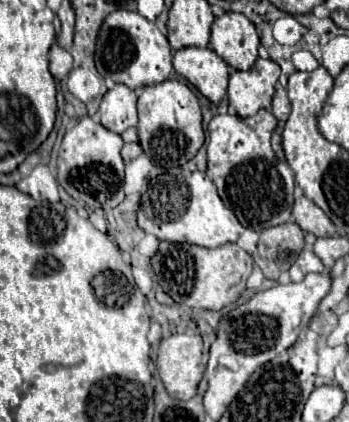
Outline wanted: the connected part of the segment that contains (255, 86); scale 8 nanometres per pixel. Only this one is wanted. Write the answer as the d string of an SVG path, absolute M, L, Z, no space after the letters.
M259 58L247 72L233 72L229 78L229 104L239 116L247 118L261 108L271 108L275 84L281 76L281 68L273 60Z

